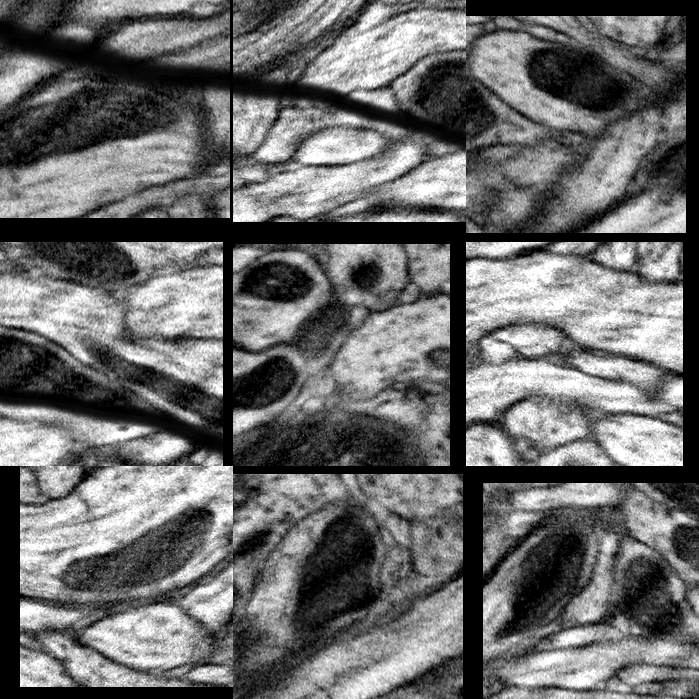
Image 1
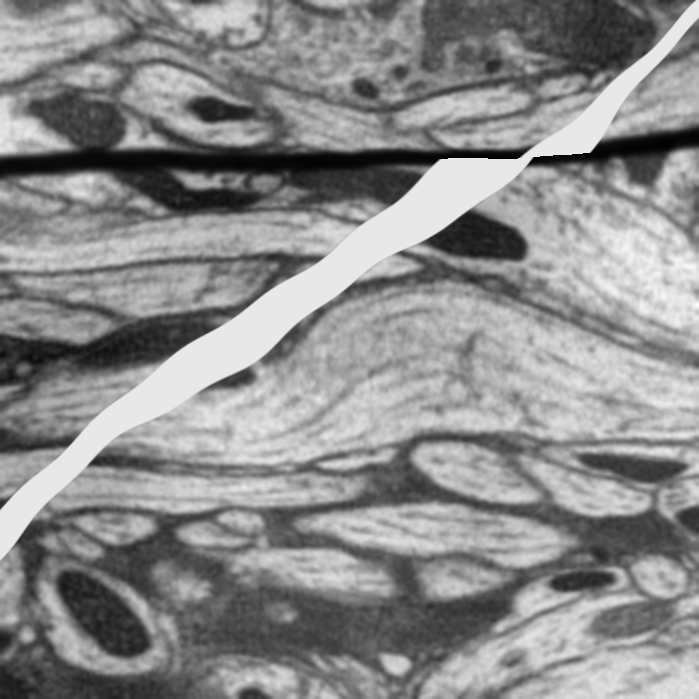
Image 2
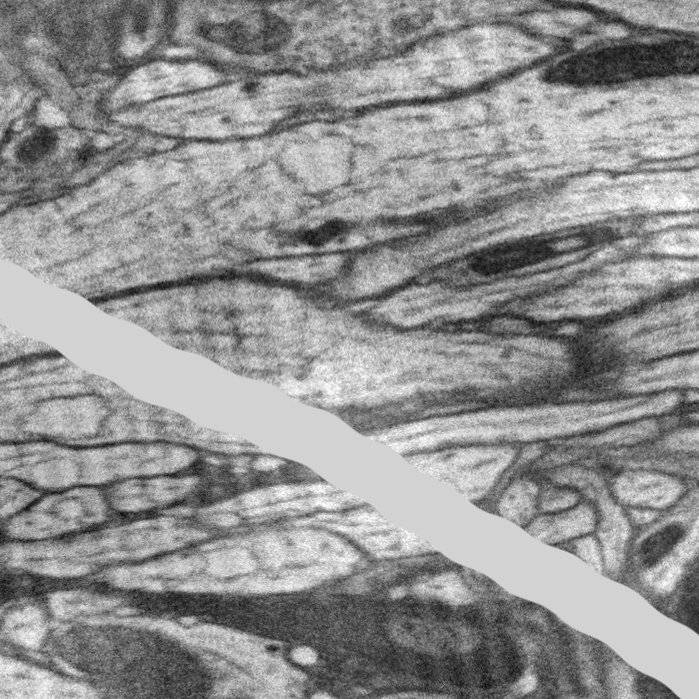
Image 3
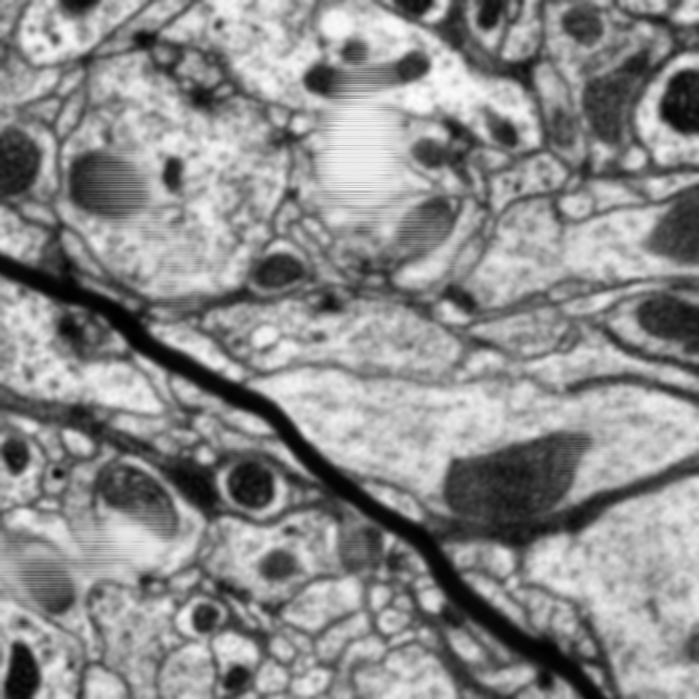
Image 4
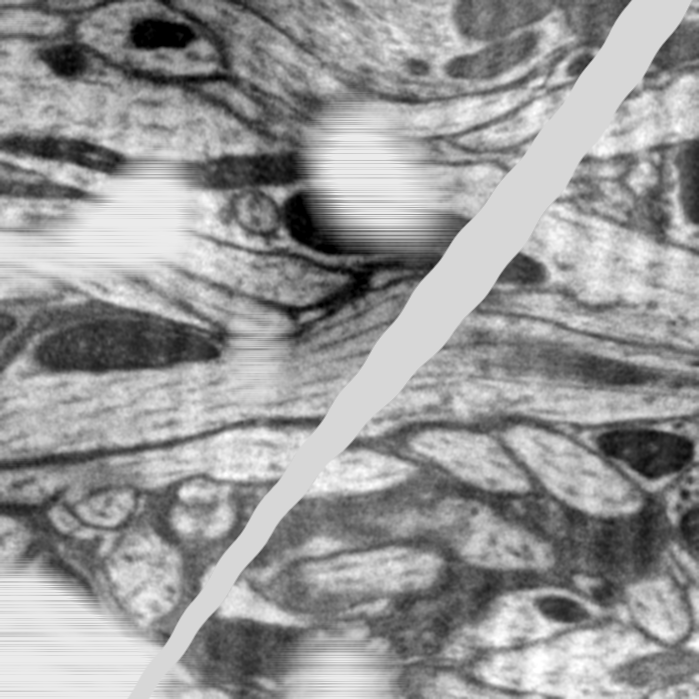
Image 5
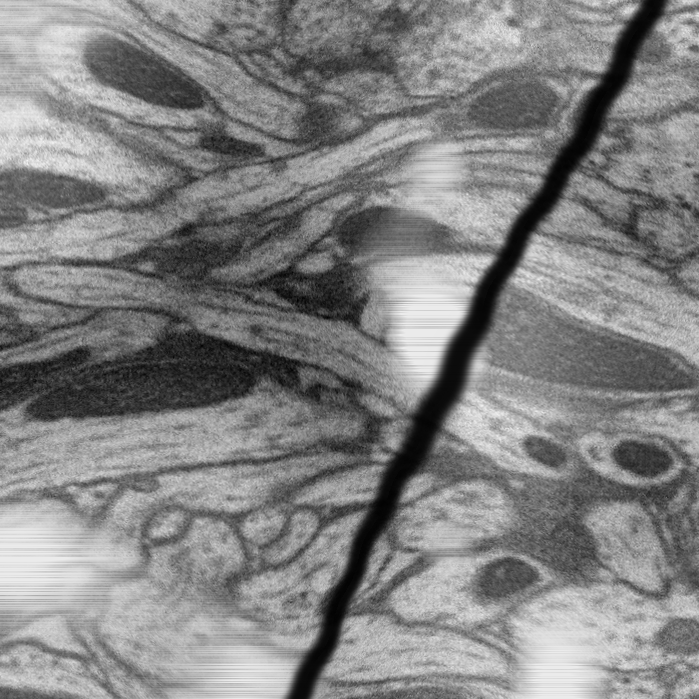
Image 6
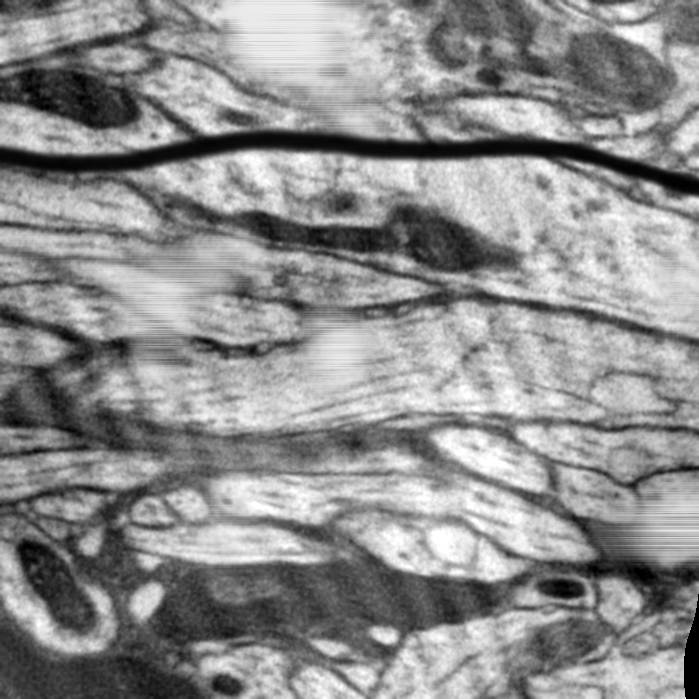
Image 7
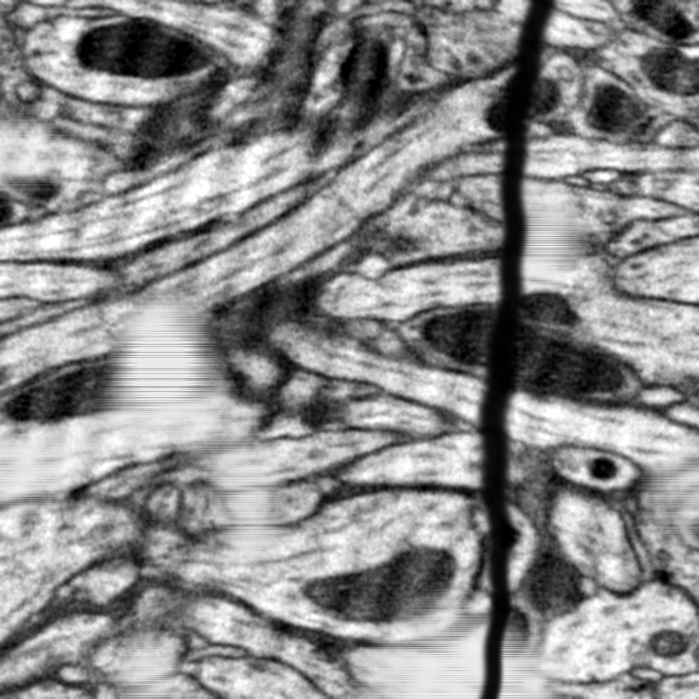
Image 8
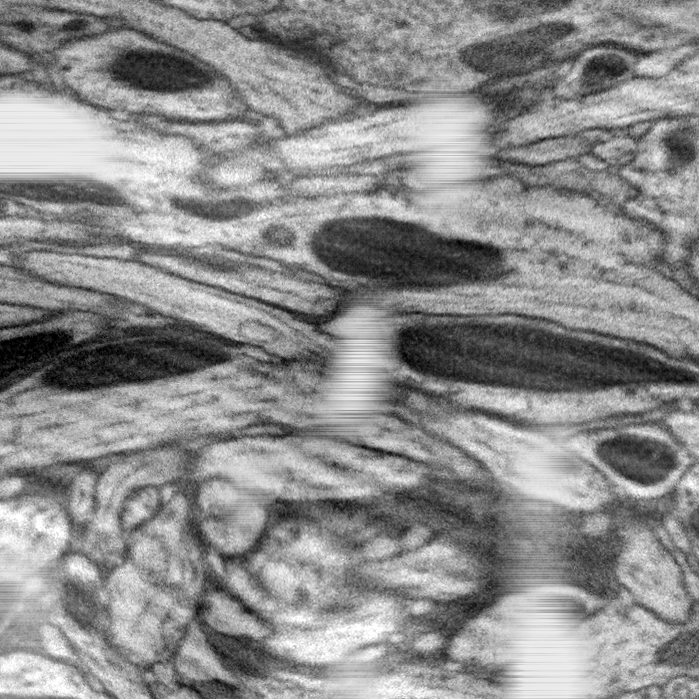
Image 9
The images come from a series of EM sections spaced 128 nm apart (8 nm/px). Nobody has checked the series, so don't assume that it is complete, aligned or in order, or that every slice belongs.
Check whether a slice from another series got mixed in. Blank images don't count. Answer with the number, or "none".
4

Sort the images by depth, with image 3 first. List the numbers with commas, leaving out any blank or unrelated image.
3, 7, 2, 5, 9, 6, 8, 1

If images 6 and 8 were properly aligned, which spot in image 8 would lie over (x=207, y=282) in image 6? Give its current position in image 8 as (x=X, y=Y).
(x=195, y=279)

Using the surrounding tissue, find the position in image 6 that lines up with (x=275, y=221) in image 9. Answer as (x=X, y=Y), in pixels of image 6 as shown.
(x=290, y=224)

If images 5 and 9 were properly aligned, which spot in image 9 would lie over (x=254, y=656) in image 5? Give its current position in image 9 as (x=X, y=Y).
(x=245, y=667)

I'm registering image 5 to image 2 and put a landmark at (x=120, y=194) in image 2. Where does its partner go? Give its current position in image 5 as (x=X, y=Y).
(x=94, y=175)

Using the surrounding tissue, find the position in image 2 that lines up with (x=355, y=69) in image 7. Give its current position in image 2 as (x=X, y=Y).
(x=341, y=79)

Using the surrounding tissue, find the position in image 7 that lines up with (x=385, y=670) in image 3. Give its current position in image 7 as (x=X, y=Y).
(x=303, y=625)

